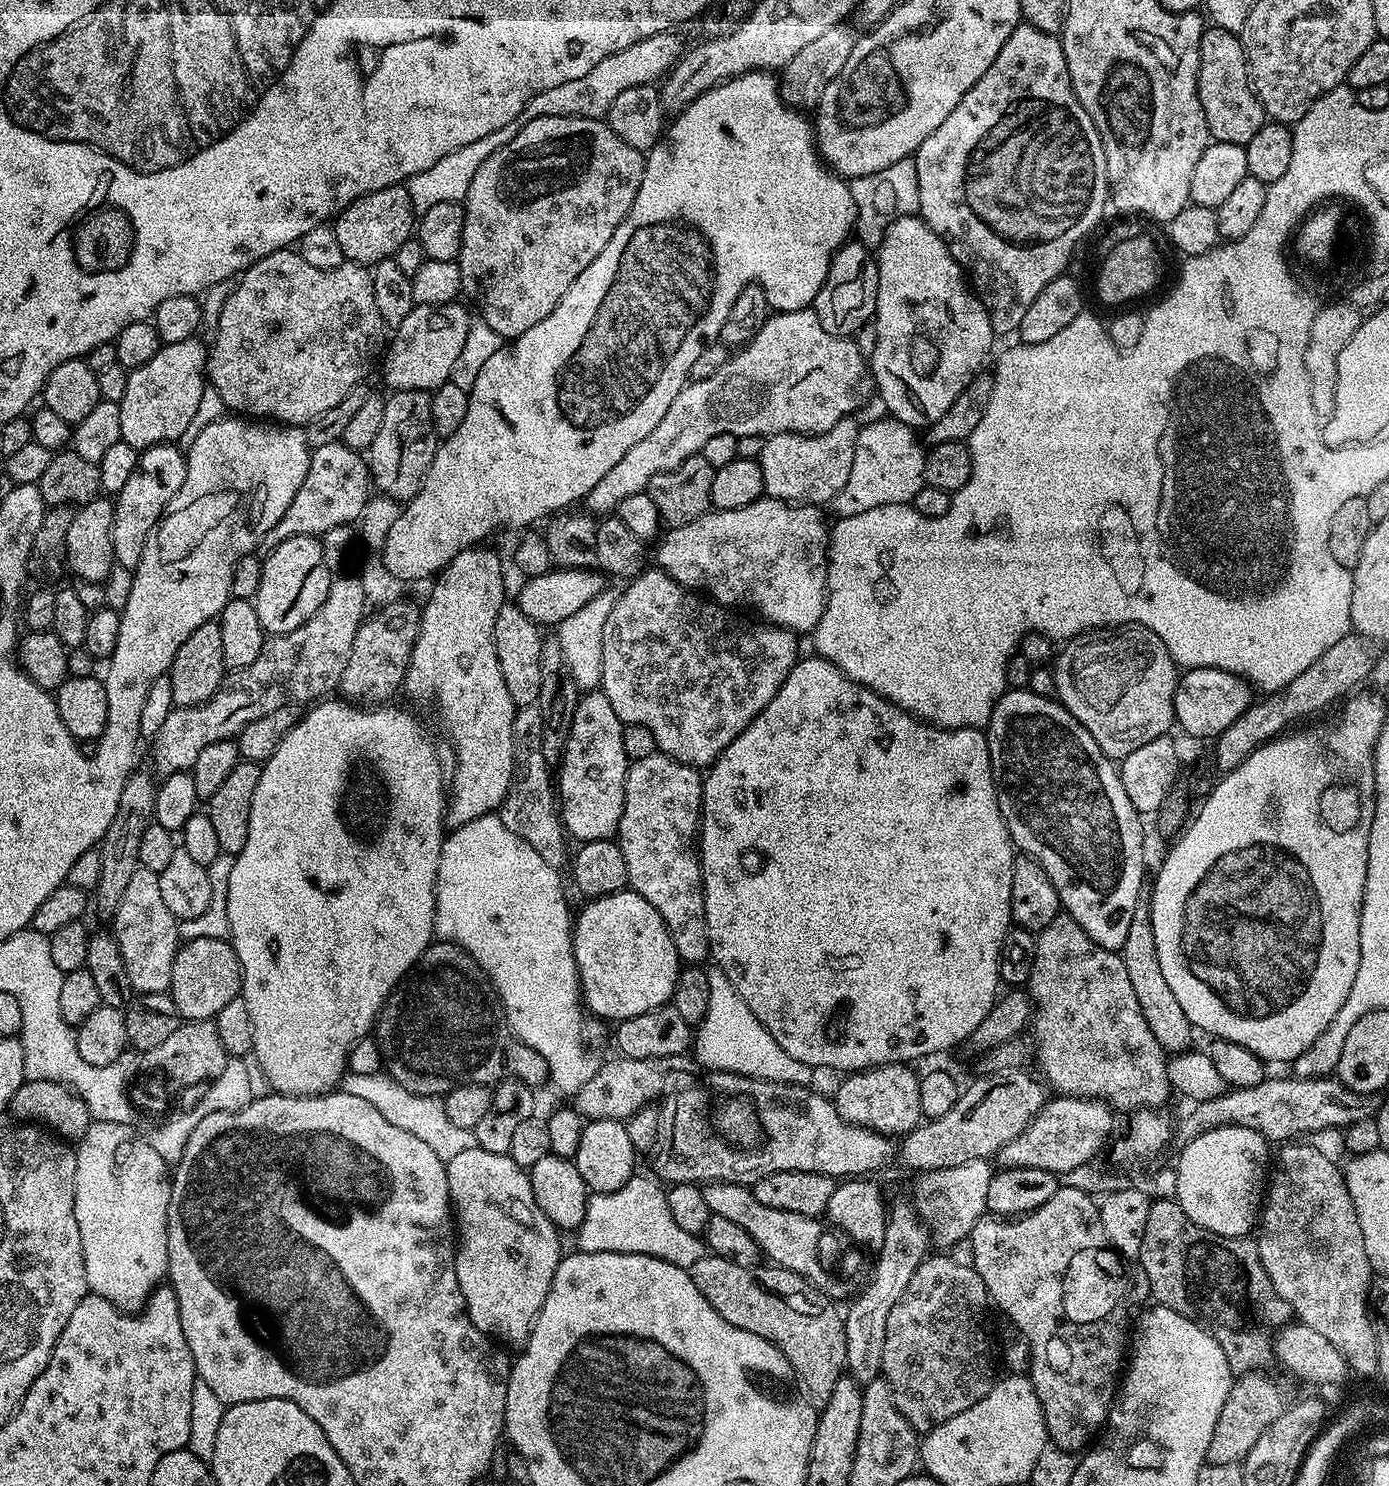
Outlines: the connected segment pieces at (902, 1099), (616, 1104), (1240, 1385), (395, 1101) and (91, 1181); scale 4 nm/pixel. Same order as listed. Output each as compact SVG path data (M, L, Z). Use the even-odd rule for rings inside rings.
M907 1063L903 1064L882 1064L875 1068L867 1070L856 1070L848 1076L836 1088L834 1103L838 1114L846 1122L857 1124L863 1128L871 1128L873 1132L883 1132L893 1134L907 1134L921 1123L922 1117L920 1107L918 1106L918 1086L920 1085L920 1076L912 1073Z
M687 1055L670 1058L646 1058L645 1060L626 1060L615 1058L601 1063L594 1078L582 1090L574 1093L574 1107L585 1121L619 1120L626 1122L638 1110L649 1107L653 1103L660 1083L667 1078L668 1072L684 1072L688 1068Z
M1263 1371L1246 1372L1237 1375L1232 1381L1230 1394L1226 1394L1226 1403L1222 1405L1222 1414L1214 1426L1214 1435L1210 1437L1208 1447L1209 1464L1240 1464L1250 1454L1254 1442L1266 1434L1266 1426L1284 1413L1286 1399L1280 1384L1272 1376L1264 1376Z
M383 1071L374 1074L354 1074L348 1072L342 1081L343 1091L354 1094L354 1098L363 1098L370 1102L386 1122L391 1122L394 1126L399 1126L401 1130L406 1130L409 1134L414 1134L414 1138L419 1138L421 1142L426 1142L438 1158L447 1161L454 1158L454 1154L462 1154L462 1150L470 1150L476 1147L476 1133L473 1129L454 1126L450 1122L450 1117L444 1109L444 1101L438 1096L423 1096L416 1094L414 1090L408 1090L398 1081Z
M97 1120L89 1123L86 1134L74 1148L74 1218L78 1218L78 1234L82 1234L86 1282L91 1295L106 1298L106 1302L125 1314L139 1312L168 1275L168 1203L172 1193L170 1166L147 1139L136 1137L134 1129L118 1122Z

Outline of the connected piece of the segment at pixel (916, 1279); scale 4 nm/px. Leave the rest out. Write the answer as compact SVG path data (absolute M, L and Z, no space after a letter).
M932 1254L923 1259L917 1269L914 1270L913 1277L906 1285L906 1290L902 1291L901 1297L890 1310L890 1316L886 1321L886 1340L880 1370L882 1379L890 1386L894 1406L898 1406L902 1418L906 1418L906 1422L910 1422L910 1426L917 1434L926 1434L931 1428L936 1428L942 1422L954 1418L954 1414L962 1414L962 1410L970 1410L970 1406L974 1406L974 1402L982 1402L982 1398L986 1398L986 1394L991 1390L994 1381L997 1379L998 1371L996 1372L995 1366L992 1365L992 1344L988 1341L988 1328L984 1325L984 1307L989 1307L989 1304L988 1291L975 1268L961 1266L960 1263L954 1262L951 1255L948 1254L944 1254L944 1256Z

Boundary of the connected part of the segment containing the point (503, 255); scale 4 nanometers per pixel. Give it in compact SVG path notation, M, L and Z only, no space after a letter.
M543 116L522 126L515 138L482 162L462 201L464 225L458 263L463 295L476 303L479 319L486 321L490 330L505 338L521 336L562 302L562 294L602 254L634 206L645 159L645 153L626 146L603 119Z

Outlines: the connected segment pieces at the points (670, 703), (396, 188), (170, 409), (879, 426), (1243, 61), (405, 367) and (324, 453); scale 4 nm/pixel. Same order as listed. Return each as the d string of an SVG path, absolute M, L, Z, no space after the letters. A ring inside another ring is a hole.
M652 566L640 573L631 581L632 584L625 592L621 591L616 597L614 606L607 609L608 617L602 621L602 678L600 679L600 688L610 698L610 706L614 706L614 714L623 724L637 724L646 726L650 734L654 734L654 742L657 749L663 755L672 756L675 760L680 760L683 764L693 766L710 766L759 712L778 694L782 682L786 682L786 674L790 674L792 667L796 665L798 653L796 653L797 633L790 632L786 628L780 628L777 624L759 622L760 624L743 624L736 616L731 616L727 607L721 606L715 602L703 604L699 600L701 597L695 591L683 588L674 578L670 578L666 573L661 572L659 567Z
M395 184L360 196L350 206L339 209L334 227L345 261L375 266L380 260L395 257L398 246L414 236L414 213L407 187Z
M191 336L182 342L164 344L146 362L128 373L126 394L120 399L122 414L121 440L138 450L152 448L155 444L170 444L186 434L186 426L194 419L198 402L206 387L208 348L200 338Z
M895 418L876 419L872 423L865 423L854 446L850 478L846 478L846 486L842 486L842 490L838 490L838 494L832 499L831 511L836 511L837 517L853 516L863 514L865 510L874 510L874 506L911 502L918 490L925 487L926 452L921 441L916 441L916 436L917 433L912 427Z
M1215 26L1205 27L1198 66L1198 98L1213 141L1245 145L1258 134L1258 130L1262 130L1266 123L1264 107L1248 78L1248 59L1237 33Z
M460 302L442 306L418 304L410 310L410 314L406 314L404 321L394 329L393 336L396 337L393 340L391 337L382 356L384 380L389 389L428 392L451 381L454 361L458 354L462 354L462 346L466 346L470 323L470 315L462 305Z
M342 442L316 448L309 455L306 478L302 486L298 486L298 494L294 494L294 502L290 502L286 514L278 518L278 522L274 522L274 526L270 526L266 534L262 534L259 555L268 556L278 546L282 546L286 538L295 536L320 538L326 530L334 530L334 526L355 525L359 521L369 495L368 462L361 453L348 448Z

